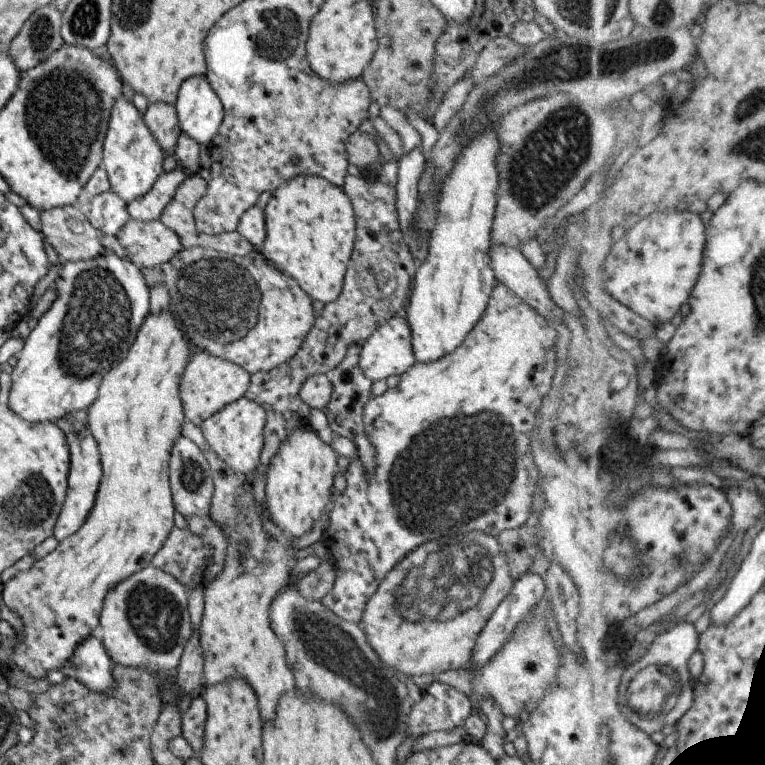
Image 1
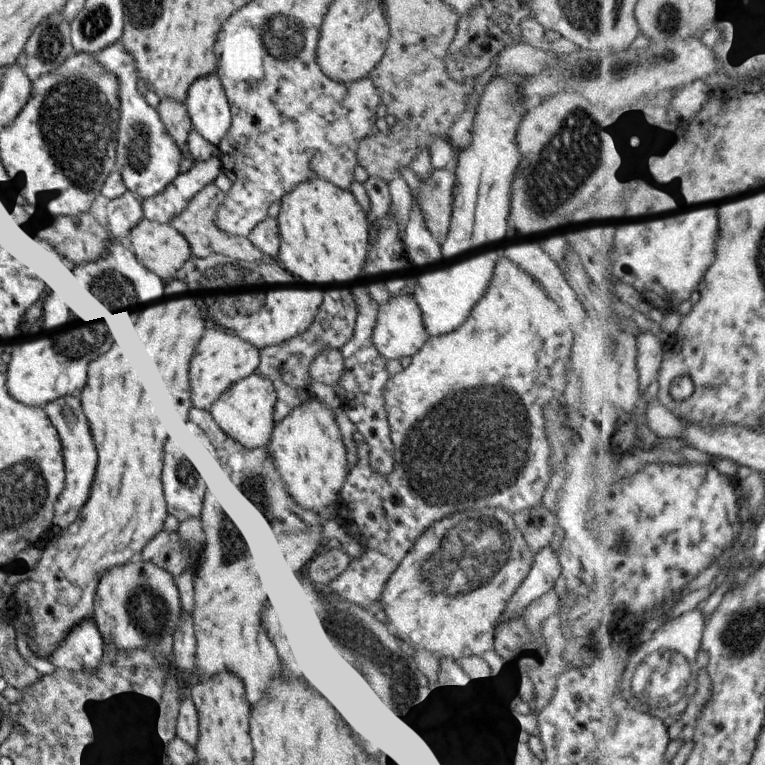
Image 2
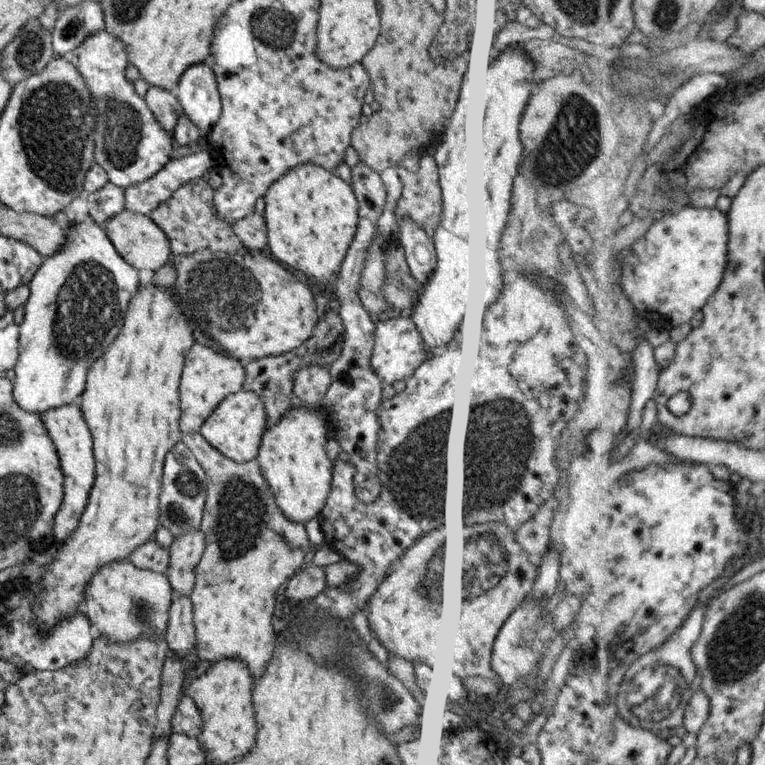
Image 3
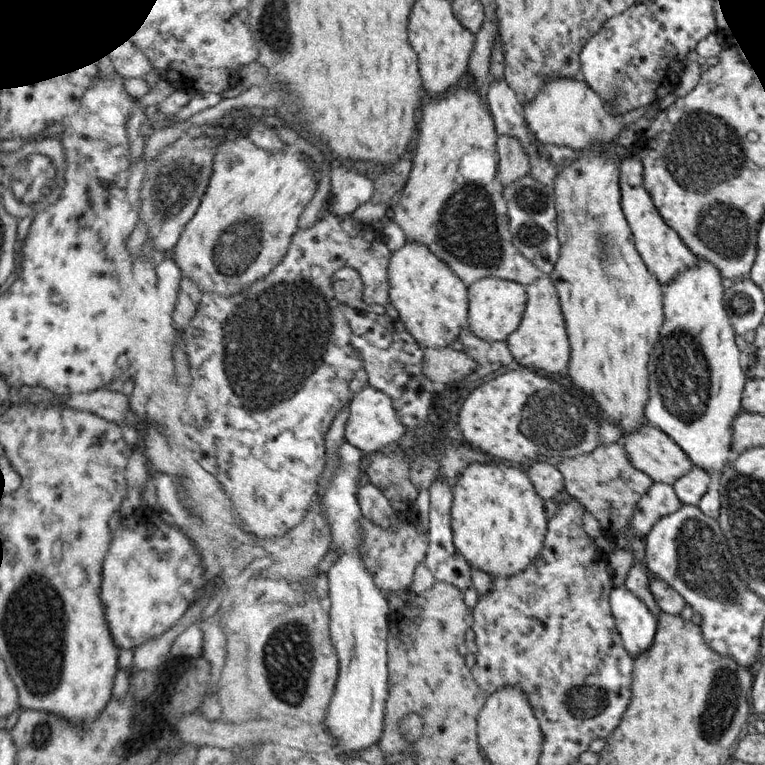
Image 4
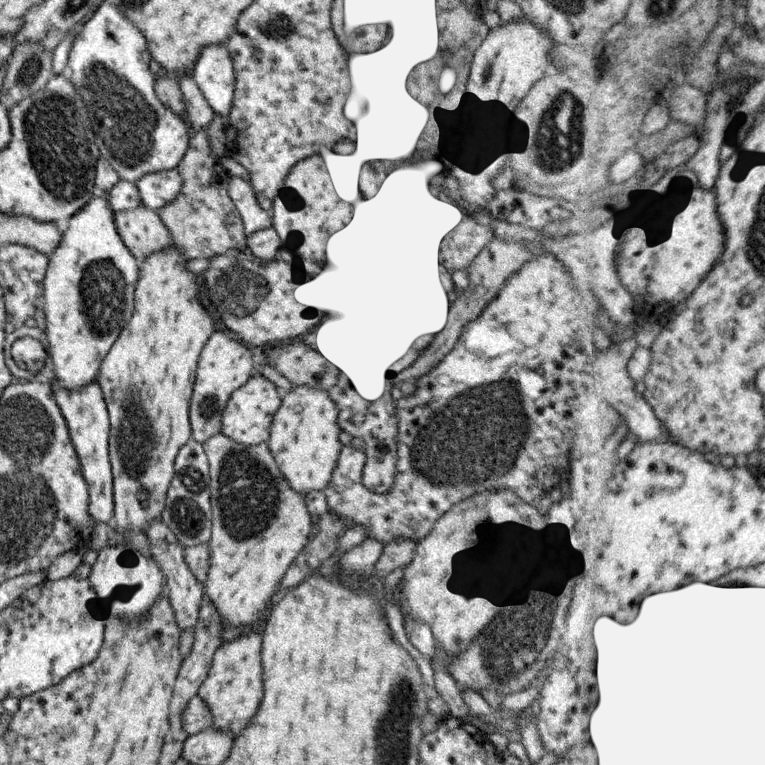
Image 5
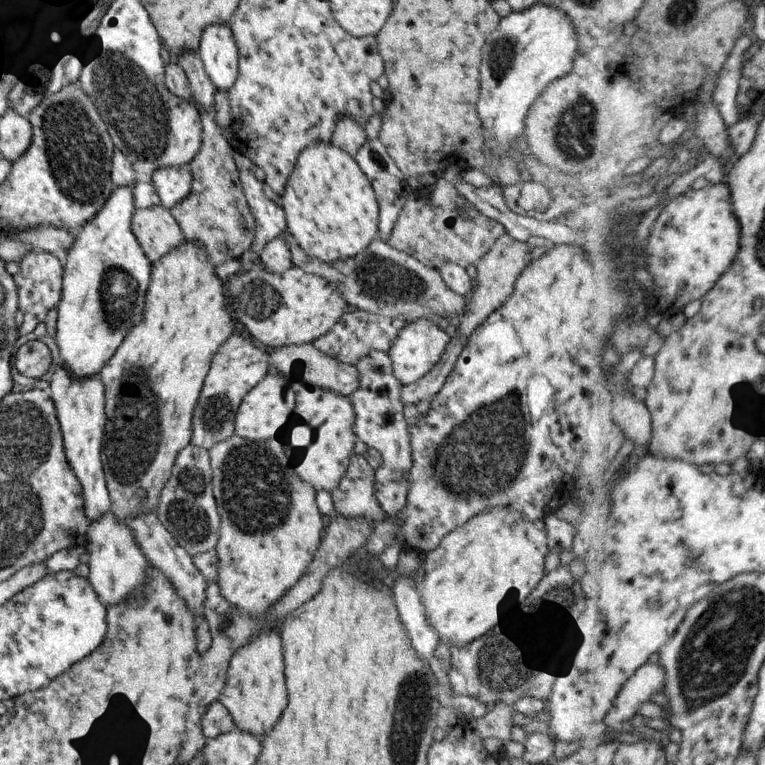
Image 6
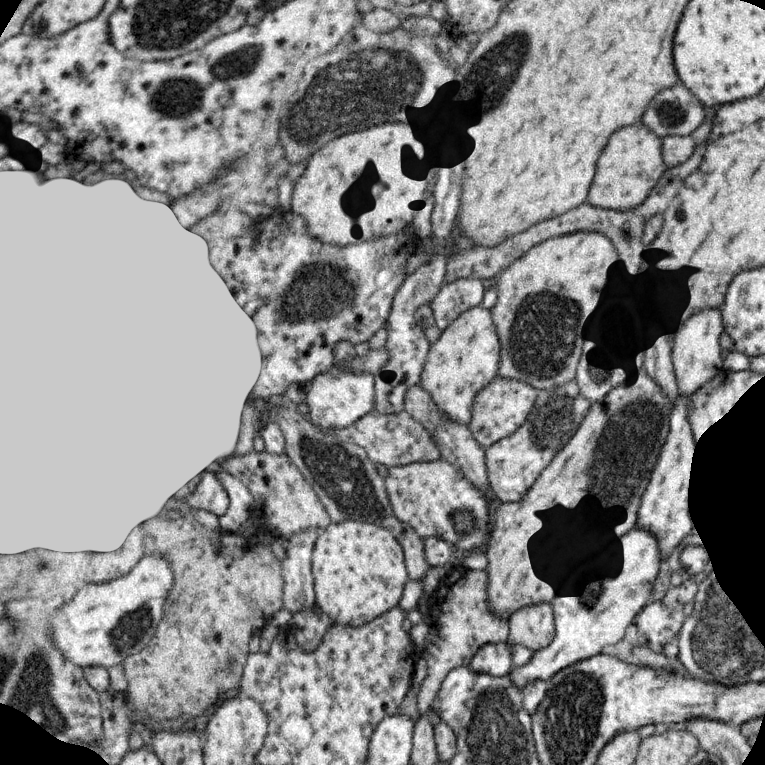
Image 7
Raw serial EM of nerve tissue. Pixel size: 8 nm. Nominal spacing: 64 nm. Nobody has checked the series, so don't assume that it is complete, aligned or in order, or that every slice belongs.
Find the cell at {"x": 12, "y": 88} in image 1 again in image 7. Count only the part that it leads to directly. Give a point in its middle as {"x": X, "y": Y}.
{"x": 615, "y": 757}

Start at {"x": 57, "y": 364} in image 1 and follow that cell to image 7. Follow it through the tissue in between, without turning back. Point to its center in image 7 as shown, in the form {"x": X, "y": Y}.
{"x": 600, "y": 597}

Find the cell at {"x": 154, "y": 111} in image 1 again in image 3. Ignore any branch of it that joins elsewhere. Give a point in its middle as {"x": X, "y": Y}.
{"x": 163, "y": 105}

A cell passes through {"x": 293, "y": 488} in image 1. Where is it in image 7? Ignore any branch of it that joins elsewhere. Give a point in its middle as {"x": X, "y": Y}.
{"x": 464, "y": 357}

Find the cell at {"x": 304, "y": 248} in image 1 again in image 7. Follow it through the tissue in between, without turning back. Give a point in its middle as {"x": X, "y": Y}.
{"x": 359, "y": 573}

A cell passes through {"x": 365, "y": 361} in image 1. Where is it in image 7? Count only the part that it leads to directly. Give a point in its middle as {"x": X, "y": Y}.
{"x": 335, "y": 398}

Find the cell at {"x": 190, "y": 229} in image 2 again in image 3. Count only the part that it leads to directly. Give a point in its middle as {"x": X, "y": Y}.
{"x": 187, "y": 218}

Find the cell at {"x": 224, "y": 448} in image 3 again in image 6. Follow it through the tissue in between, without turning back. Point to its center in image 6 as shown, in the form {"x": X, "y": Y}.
{"x": 268, "y": 407}

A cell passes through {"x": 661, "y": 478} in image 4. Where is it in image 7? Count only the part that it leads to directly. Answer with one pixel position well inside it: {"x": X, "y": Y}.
{"x": 533, "y": 626}

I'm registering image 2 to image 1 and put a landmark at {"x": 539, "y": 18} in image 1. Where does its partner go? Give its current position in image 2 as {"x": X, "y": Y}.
{"x": 549, "y": 24}

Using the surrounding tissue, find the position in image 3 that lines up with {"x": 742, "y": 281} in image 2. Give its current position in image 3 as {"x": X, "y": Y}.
{"x": 747, "y": 301}

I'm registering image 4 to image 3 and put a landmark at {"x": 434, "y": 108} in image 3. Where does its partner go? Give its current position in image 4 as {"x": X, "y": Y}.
{"x": 407, "y": 661}

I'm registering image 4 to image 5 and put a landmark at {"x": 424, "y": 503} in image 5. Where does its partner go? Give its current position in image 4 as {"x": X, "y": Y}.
{"x": 296, "y": 269}

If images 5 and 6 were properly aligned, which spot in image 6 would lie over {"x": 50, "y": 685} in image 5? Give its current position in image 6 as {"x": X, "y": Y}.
{"x": 53, "y": 677}

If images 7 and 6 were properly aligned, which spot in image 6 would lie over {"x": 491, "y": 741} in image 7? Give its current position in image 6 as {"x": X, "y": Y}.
{"x": 136, "y": 97}

